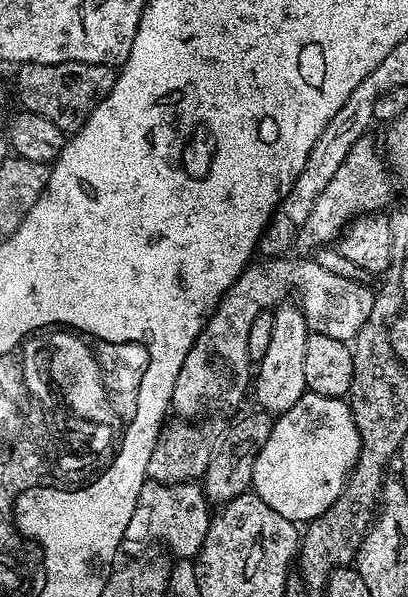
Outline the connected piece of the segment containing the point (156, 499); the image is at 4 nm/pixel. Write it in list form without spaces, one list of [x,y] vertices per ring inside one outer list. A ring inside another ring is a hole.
[[[149,481],[141,488],[137,506],[131,515],[131,523],[127,523],[125,541],[133,545],[149,545],[152,541],[162,541],[175,556],[193,559],[203,547],[203,539],[207,539],[210,520],[211,504],[197,481],[180,481],[174,485],[165,485],[162,481]]]

